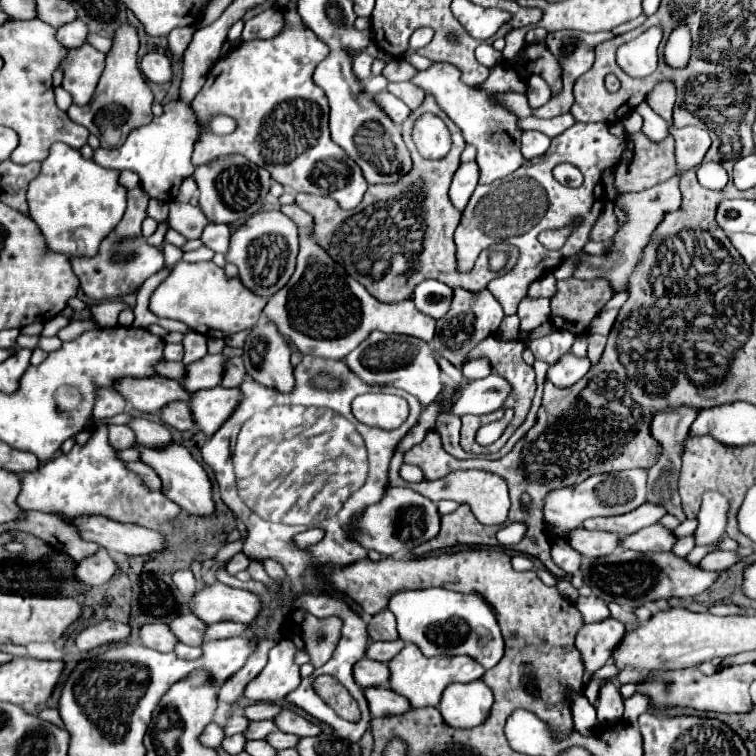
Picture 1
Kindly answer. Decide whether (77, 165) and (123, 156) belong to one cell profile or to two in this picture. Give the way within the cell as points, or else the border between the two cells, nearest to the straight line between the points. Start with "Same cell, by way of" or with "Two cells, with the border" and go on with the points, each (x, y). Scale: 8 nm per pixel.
Two cells, with the border (92, 159), (97, 164), (99, 164), (99, 166), (104, 166), (105, 168), (112, 168), (120, 171)

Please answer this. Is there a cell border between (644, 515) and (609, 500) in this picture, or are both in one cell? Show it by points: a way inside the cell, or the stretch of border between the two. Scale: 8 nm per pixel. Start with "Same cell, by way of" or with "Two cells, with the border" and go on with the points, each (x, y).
Two cells, with the border (583, 525), (583, 522), (586, 522), (589, 518), (627, 514), (627, 512), (631, 512), (631, 510), (635, 510), (635, 508), (646, 503)

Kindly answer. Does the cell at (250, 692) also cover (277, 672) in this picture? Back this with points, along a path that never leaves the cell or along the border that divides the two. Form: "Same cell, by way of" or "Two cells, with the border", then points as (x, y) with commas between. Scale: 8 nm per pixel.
Same cell, by way of (266, 685)

